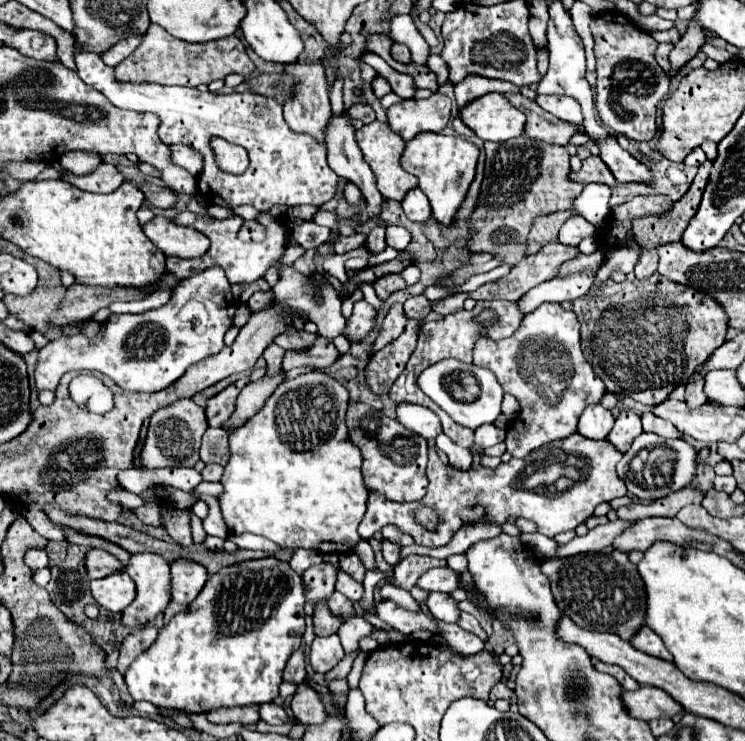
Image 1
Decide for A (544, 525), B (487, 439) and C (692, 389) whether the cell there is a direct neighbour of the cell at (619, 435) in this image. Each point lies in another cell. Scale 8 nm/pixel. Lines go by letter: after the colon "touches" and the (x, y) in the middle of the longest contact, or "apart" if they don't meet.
A: touches (614, 447)
B: apart
C: apart

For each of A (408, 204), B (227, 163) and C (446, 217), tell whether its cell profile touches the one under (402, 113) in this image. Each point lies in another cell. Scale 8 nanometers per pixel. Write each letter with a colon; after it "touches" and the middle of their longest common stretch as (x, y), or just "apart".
A: apart
B: apart
C: touches (424, 132)

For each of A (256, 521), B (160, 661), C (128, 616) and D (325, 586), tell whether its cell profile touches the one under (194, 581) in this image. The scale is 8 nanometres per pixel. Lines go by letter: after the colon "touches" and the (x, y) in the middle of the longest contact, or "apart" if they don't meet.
A: apart
B: touches (198, 593)
C: touches (169, 581)
D: apart

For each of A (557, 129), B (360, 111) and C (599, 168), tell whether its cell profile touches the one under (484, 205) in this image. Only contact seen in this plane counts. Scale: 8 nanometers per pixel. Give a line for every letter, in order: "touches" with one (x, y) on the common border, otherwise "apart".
A: touches (543, 140)
B: apart
C: touches (573, 180)

